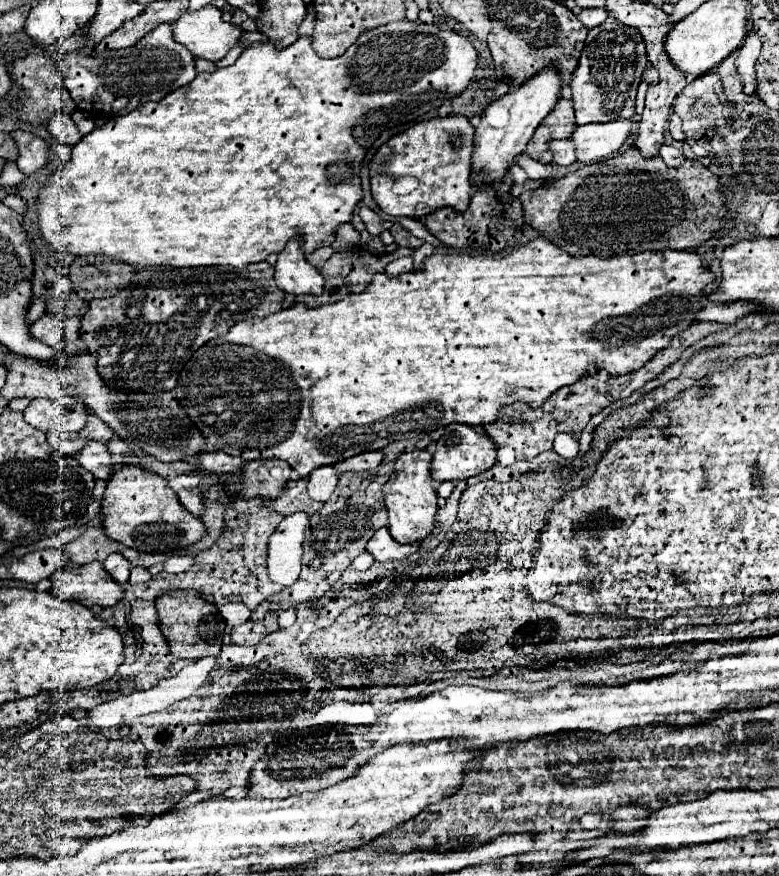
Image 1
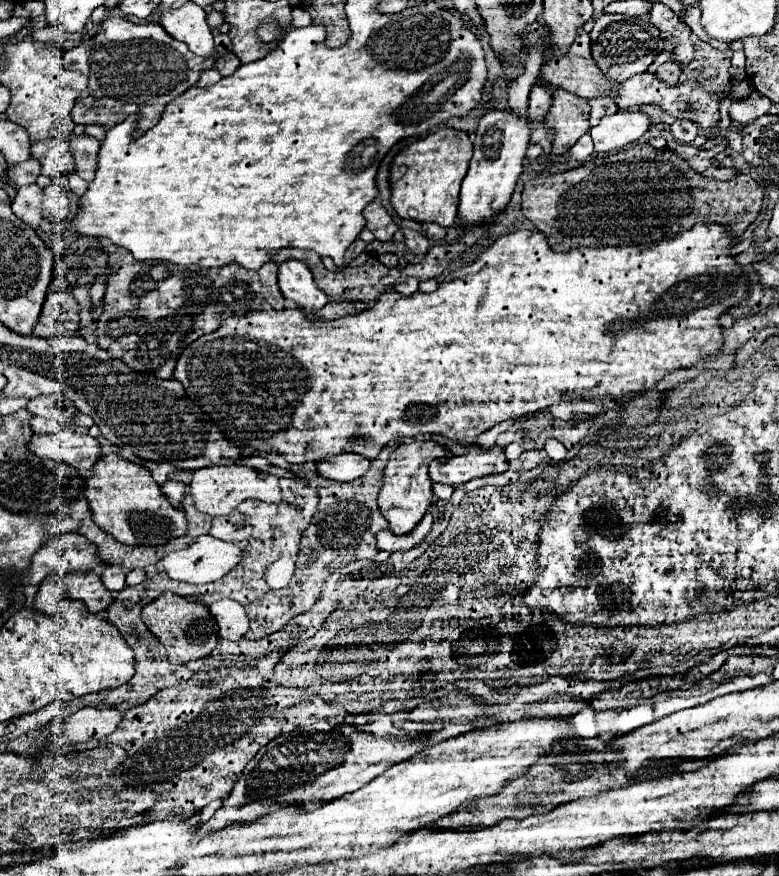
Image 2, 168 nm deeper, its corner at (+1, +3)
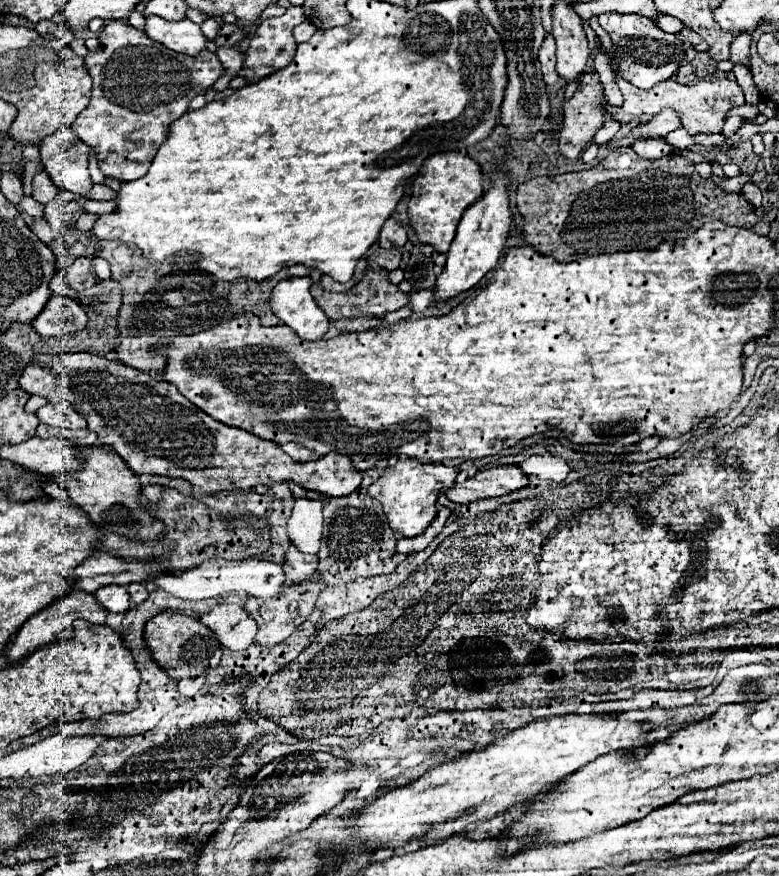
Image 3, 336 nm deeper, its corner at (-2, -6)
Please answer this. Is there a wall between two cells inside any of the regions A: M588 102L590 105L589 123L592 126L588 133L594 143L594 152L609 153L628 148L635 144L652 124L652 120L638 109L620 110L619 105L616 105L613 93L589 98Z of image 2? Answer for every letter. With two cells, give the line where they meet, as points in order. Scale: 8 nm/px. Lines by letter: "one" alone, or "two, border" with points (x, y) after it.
A: two, border (620, 110), (604, 115), (592, 126)

